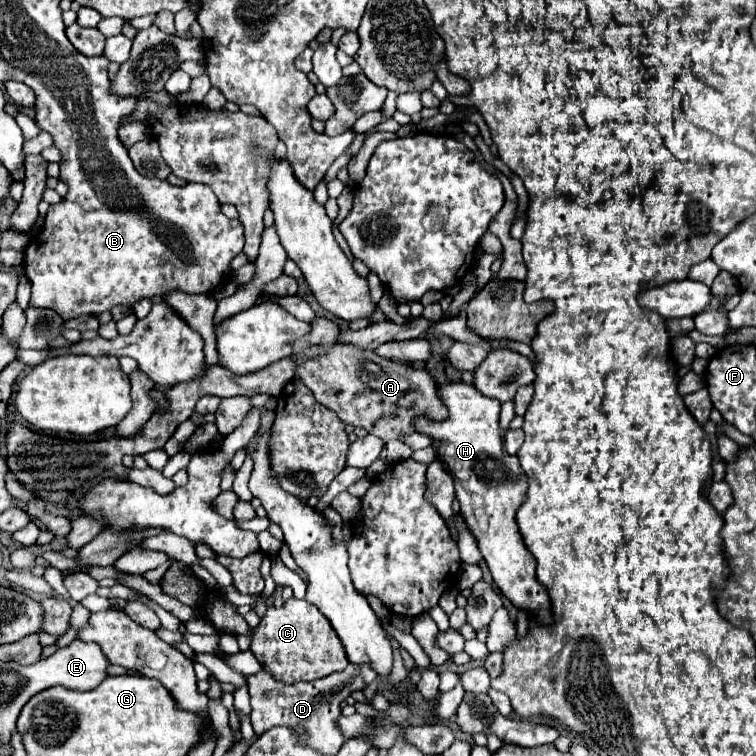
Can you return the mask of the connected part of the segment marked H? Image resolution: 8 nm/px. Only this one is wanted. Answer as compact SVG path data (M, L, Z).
M462 381L440 385L438 397L448 409L448 419L432 421L422 415L414 419L414 429L434 441L432 447L436 449L438 461L450 469L448 473L454 477L460 513L476 535L496 587L516 607L536 613L536 619L542 623L550 623L550 599L546 587L536 581L536 559L528 551L516 525L516 511L526 495L526 475L522 473L518 459L504 449L504 431L498 425L500 403L484 397L474 385Z

